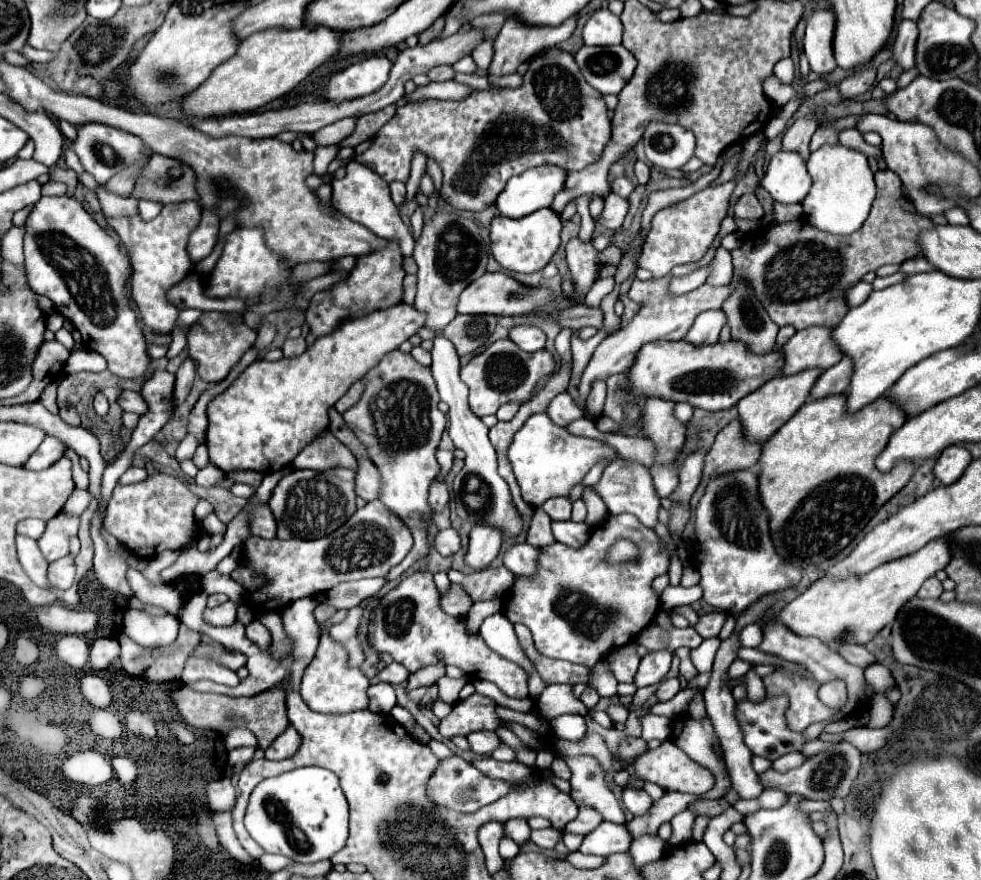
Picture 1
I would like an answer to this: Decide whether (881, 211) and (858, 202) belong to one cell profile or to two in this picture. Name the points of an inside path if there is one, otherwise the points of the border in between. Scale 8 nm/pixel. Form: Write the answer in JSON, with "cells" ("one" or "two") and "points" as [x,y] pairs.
{"cells":"two","points":[[803,219],[811,223],[813,227],[833,235],[848,235],[858,231],[867,220],[876,197],[874,174]]}

